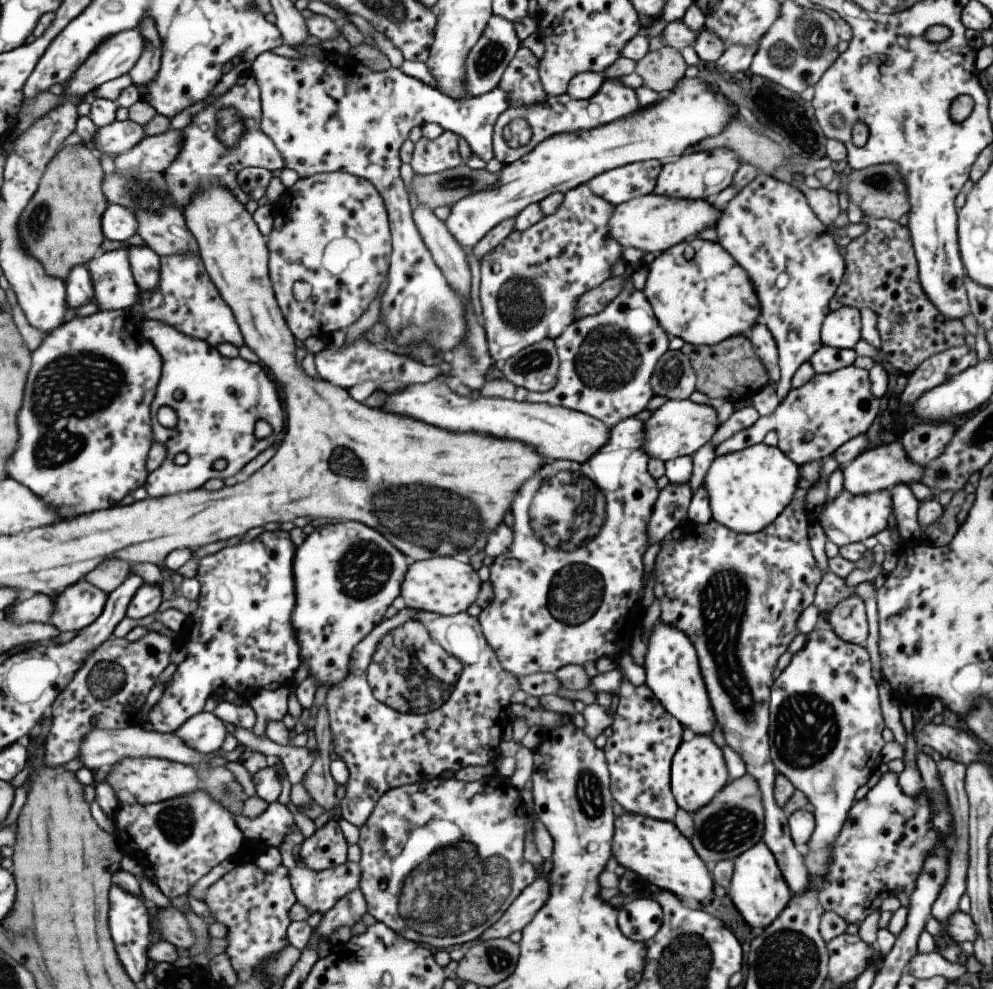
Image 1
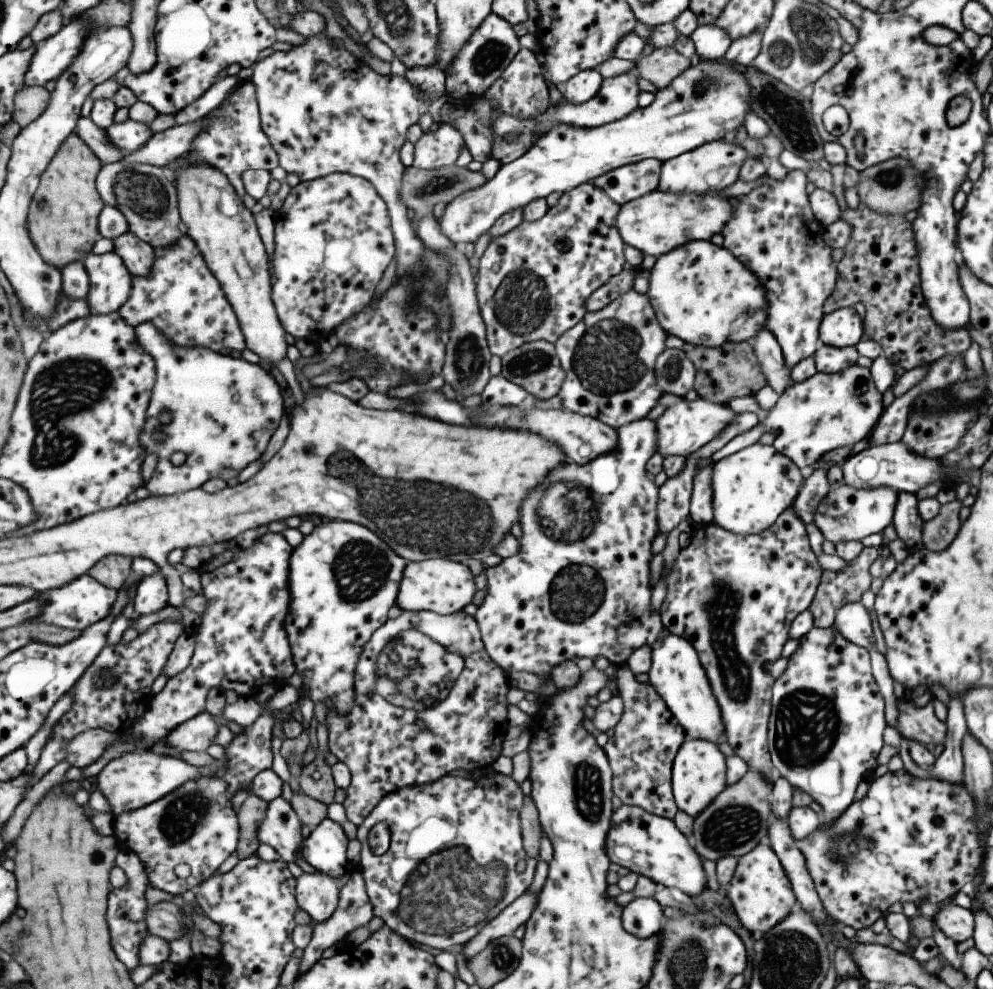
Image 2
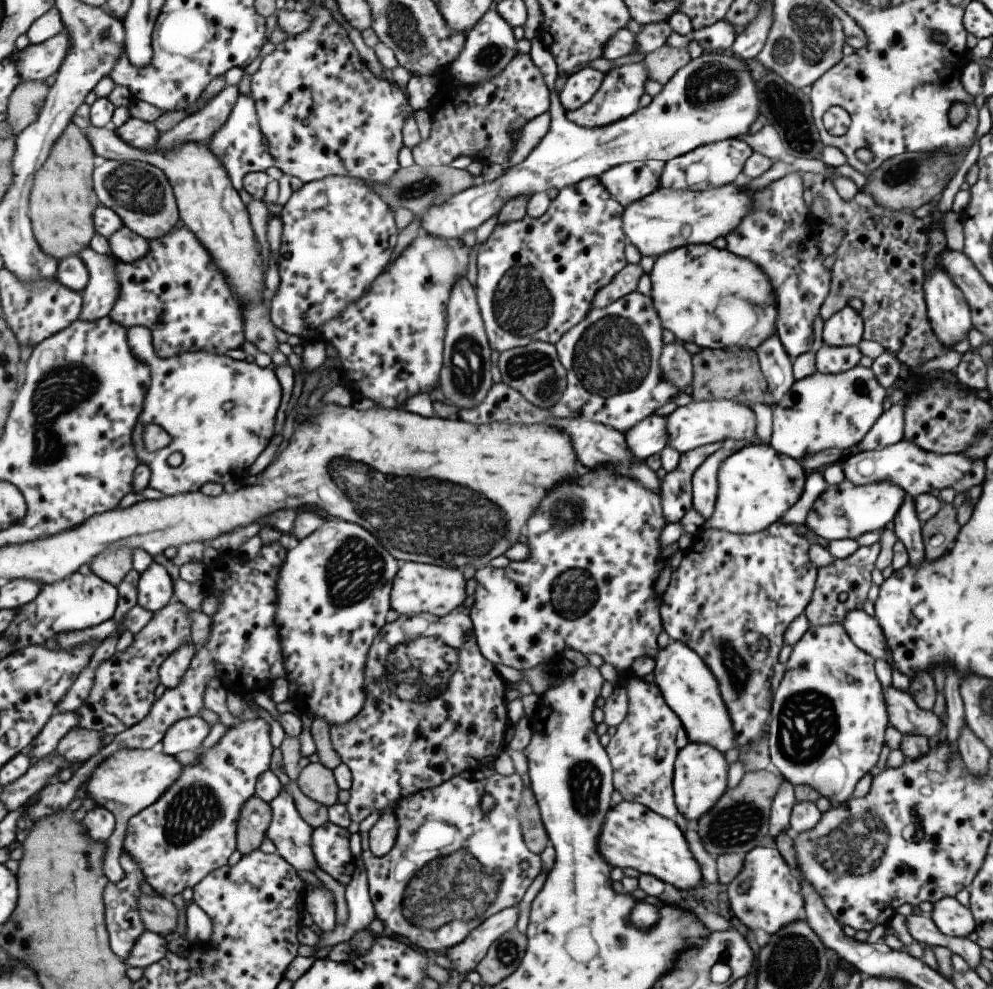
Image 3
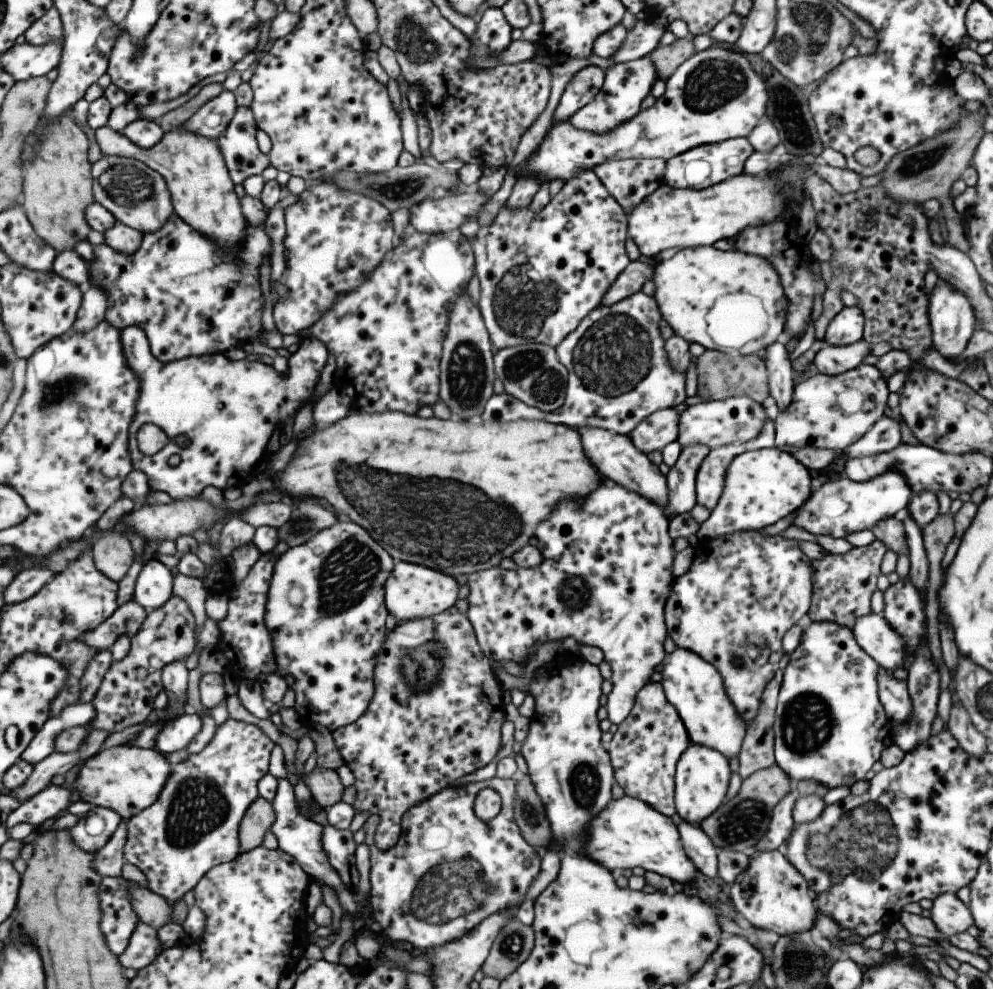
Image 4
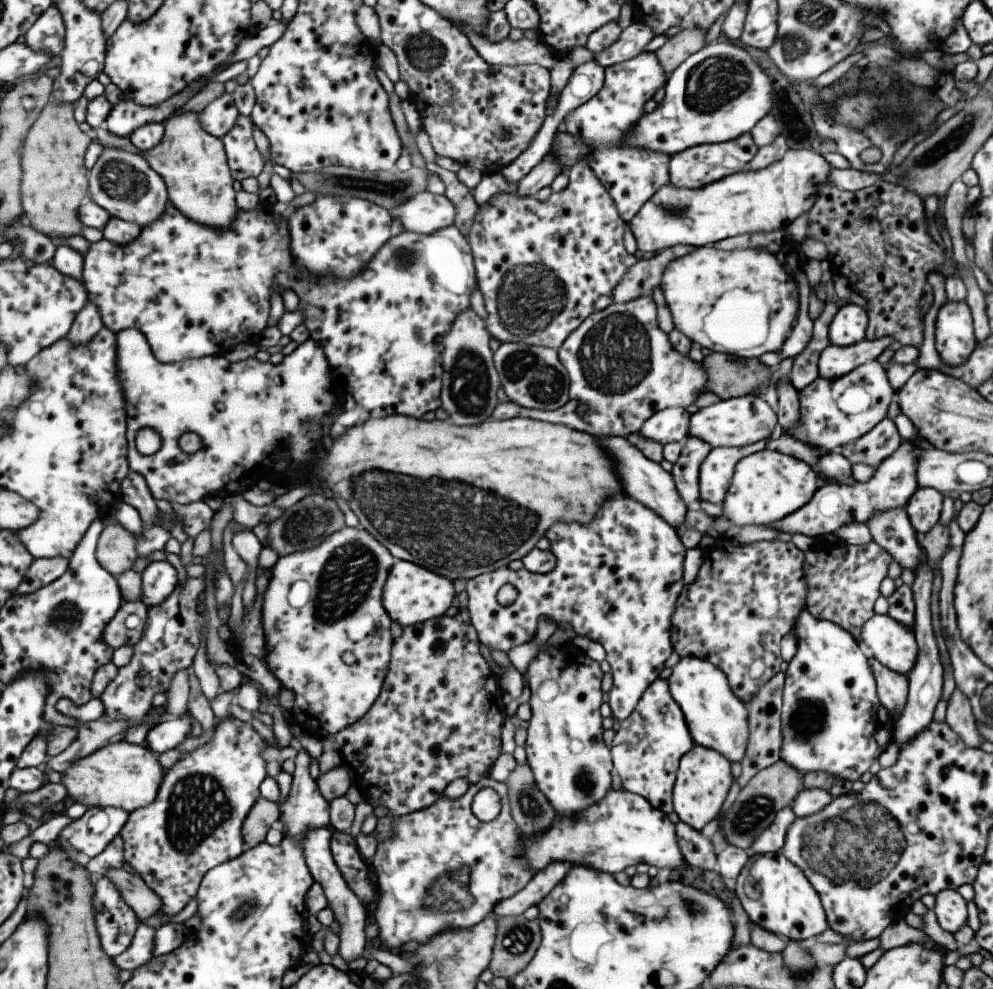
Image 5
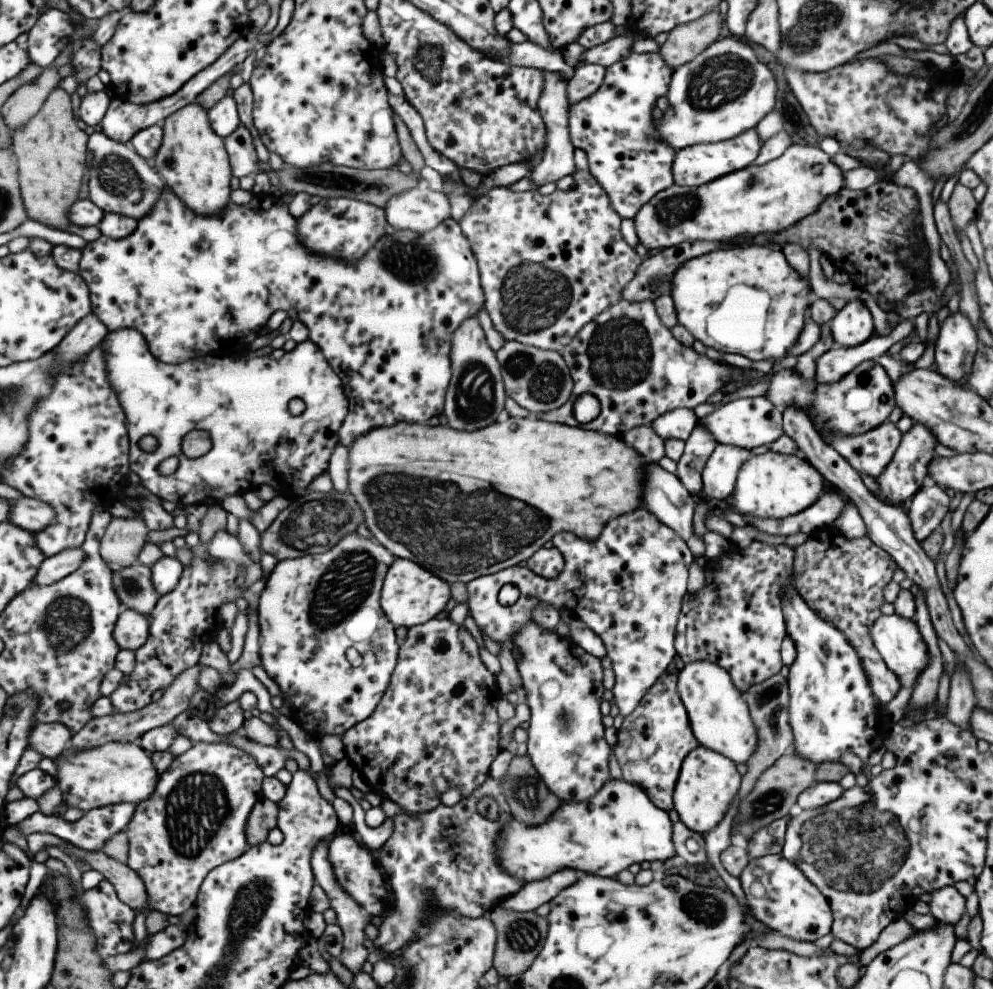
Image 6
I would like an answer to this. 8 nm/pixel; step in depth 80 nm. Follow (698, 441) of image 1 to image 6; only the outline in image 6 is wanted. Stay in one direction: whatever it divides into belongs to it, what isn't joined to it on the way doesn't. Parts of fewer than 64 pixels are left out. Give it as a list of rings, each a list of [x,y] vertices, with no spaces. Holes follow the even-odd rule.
[[[765,396],[740,398],[727,402],[714,412],[699,419],[698,423],[705,425],[707,430],[712,432],[717,443],[741,447],[748,451],[755,446],[761,446],[761,444],[765,446],[784,434],[782,412],[776,410]]]

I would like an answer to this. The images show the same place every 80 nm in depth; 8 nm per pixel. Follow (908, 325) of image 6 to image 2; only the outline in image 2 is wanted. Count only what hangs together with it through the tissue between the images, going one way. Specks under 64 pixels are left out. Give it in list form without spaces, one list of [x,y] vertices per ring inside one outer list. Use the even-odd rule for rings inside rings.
[[[820,344],[811,357],[814,360],[816,372],[836,373],[849,365],[855,365],[858,352],[855,347],[835,348],[831,345]]]

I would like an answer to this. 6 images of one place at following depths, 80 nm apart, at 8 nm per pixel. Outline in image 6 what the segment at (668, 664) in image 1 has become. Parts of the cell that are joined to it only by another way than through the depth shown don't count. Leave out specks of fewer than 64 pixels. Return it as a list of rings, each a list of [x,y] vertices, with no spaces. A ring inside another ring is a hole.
[[[709,661],[686,664],[677,670],[676,689],[699,745],[726,756],[735,764],[745,763],[756,751],[758,736],[748,706],[725,670]]]

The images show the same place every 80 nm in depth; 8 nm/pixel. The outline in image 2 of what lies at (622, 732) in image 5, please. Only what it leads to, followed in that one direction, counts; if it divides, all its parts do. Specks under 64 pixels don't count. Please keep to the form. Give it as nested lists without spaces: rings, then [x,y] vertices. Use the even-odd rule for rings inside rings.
[[[626,664],[615,669],[615,684],[623,710],[613,734],[602,747],[612,772],[612,794],[623,805],[636,806],[672,820],[678,811],[670,785],[672,760],[687,736],[651,684],[638,682]]]

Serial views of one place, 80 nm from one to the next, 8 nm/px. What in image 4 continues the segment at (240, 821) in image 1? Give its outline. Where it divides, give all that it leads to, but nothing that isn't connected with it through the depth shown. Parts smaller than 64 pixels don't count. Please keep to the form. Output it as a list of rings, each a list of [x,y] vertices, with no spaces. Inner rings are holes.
[[[286,776],[277,779],[276,793],[271,804],[274,808],[275,820],[270,826],[269,831],[275,835],[278,842],[278,848],[283,852],[289,853],[289,856],[292,856],[301,865],[301,868],[311,880],[321,882],[321,884],[331,888],[337,897],[339,906],[342,908],[342,914],[346,914],[351,917],[351,920],[356,921],[356,917],[358,916],[356,896],[344,885],[338,872],[328,861],[327,855],[322,847],[323,826],[299,814],[289,777]]]

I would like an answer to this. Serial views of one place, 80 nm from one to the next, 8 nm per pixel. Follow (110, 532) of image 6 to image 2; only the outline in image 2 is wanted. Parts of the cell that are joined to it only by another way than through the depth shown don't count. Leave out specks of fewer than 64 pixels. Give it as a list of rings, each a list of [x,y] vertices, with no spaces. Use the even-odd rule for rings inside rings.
[[[107,555],[101,559],[88,573],[94,576],[102,585],[119,590],[124,580],[131,574],[131,559],[121,555]]]

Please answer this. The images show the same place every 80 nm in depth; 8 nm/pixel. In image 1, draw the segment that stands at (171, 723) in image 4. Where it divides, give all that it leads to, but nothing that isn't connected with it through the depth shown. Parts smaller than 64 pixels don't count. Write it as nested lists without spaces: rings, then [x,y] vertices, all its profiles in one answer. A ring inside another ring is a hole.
[[[201,711],[188,718],[175,732],[183,744],[201,754],[220,748],[225,726],[213,713]]]

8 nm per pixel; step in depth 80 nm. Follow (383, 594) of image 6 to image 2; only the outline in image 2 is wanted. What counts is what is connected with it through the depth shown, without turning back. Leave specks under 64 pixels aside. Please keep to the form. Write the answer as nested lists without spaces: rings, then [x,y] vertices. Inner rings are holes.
[[[446,558],[408,561],[398,580],[395,606],[402,611],[431,611],[438,615],[453,614],[470,603],[476,591],[473,577],[465,565]]]

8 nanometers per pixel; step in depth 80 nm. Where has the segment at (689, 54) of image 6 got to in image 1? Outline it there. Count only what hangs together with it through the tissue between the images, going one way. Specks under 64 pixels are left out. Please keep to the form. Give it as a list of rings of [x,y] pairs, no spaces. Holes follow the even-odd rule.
[[[663,46],[638,59],[633,71],[641,77],[645,87],[661,96],[669,92],[684,76],[685,68],[687,65],[680,52]]]

